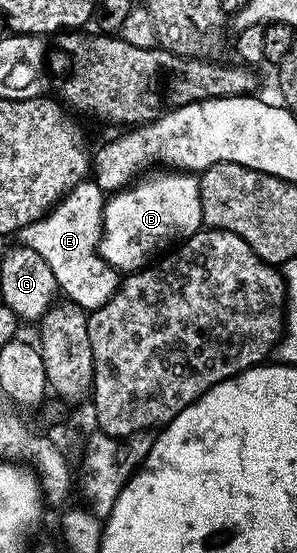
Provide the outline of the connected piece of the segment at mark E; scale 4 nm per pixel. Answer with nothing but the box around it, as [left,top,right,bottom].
[18,178,120,310]

